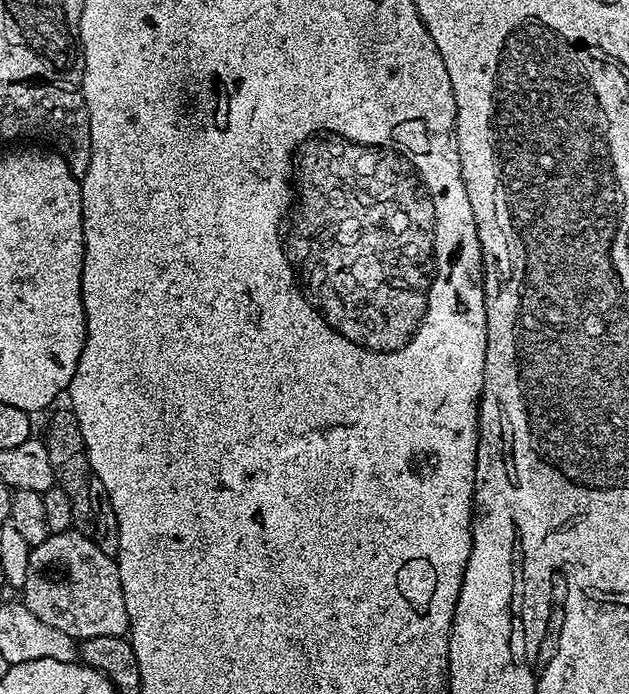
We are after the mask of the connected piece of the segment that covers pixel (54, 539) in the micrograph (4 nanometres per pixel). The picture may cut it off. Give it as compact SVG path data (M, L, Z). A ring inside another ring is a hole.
M69 530L66 532L54 532L48 535L46 542L42 542L36 548L32 549L30 554L30 562L26 570L26 582L22 589L22 603L25 608L30 610L30 614L34 614L34 618L38 618L42 622L46 622L46 626L54 626L58 630L62 630L62 634L70 634L70 638L74 641L82 641L86 638L103 638L105 634L111 636L128 636L128 615L126 614L126 598L122 598L122 578L120 577L120 568L116 565L113 557L102 554L102 550L98 550L96 541L91 535Z

